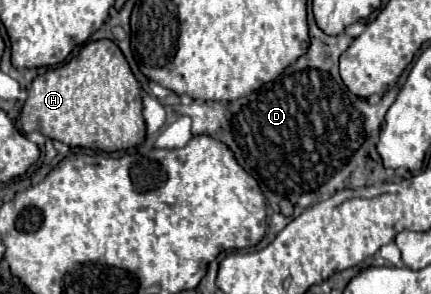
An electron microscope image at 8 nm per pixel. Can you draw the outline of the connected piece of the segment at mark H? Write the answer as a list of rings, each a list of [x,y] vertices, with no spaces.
[[[110,39],[90,41],[68,63],[36,77],[20,113],[26,133],[38,131],[68,147],[100,149],[104,153],[124,151],[144,141],[144,119],[140,85],[128,61]]]

